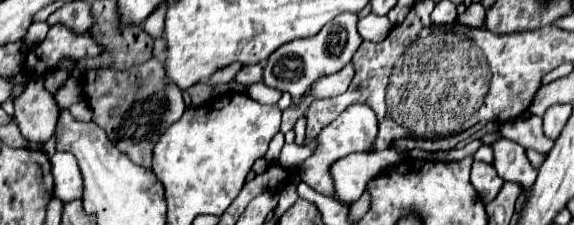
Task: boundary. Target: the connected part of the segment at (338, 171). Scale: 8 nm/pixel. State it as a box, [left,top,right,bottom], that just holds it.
[330,148,406,204]

